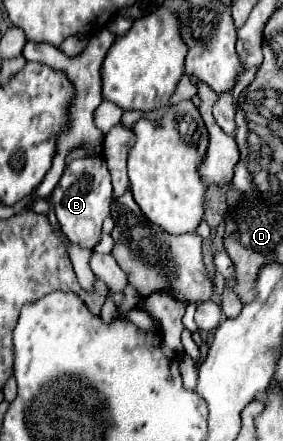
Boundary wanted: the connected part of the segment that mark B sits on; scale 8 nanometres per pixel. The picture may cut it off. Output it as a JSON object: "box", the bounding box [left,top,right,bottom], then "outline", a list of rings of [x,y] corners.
{"box":[50,157,112,249],"outline":[[[78,157],[72,159],[58,185],[50,193],[50,201],[54,205],[56,217],[64,229],[64,233],[70,237],[70,241],[92,249],[102,233],[102,223],[110,215],[110,201],[112,201],[112,183],[110,183],[110,171],[104,157]]]}

